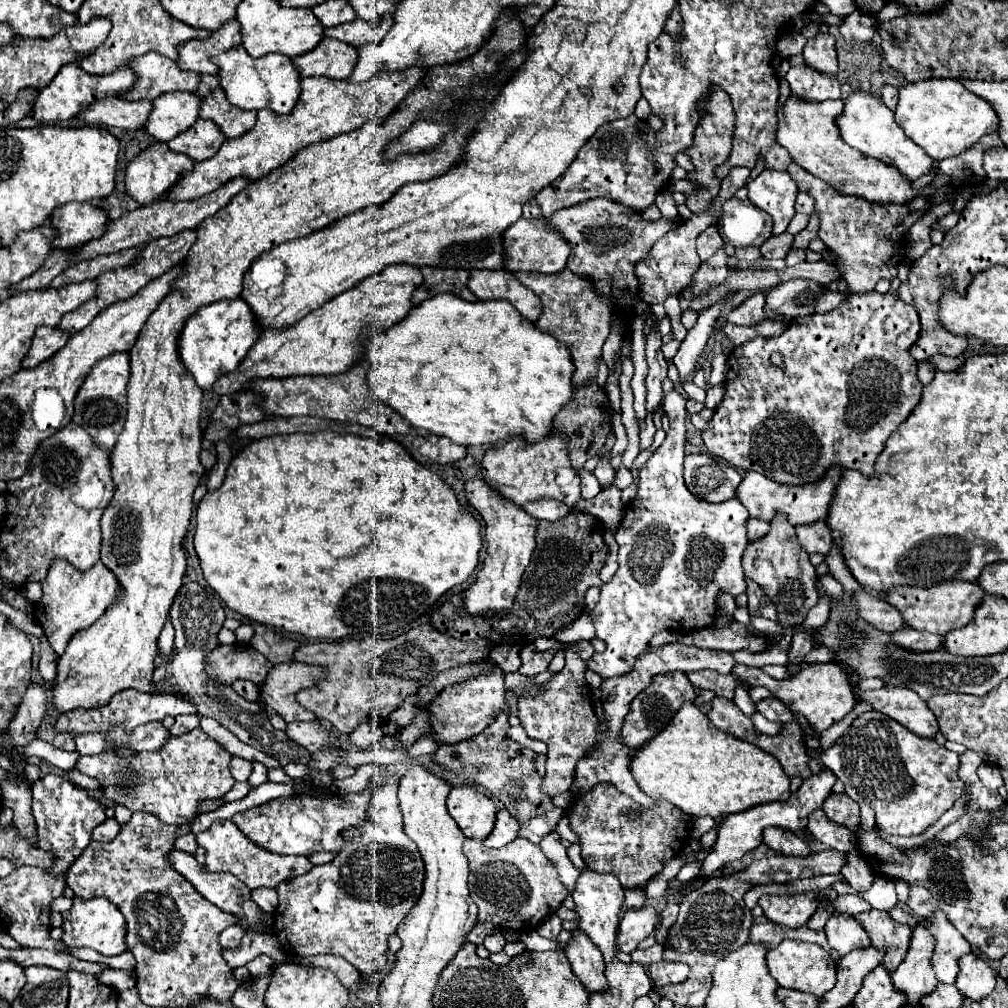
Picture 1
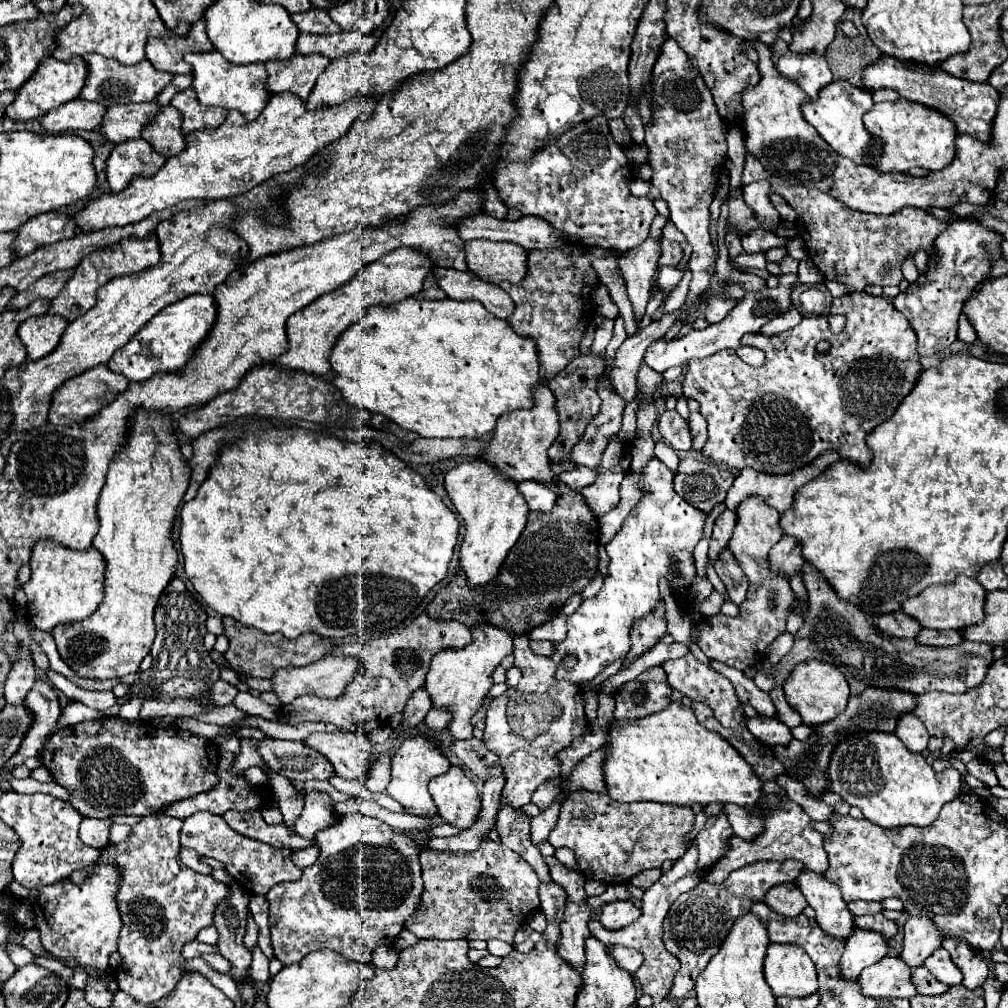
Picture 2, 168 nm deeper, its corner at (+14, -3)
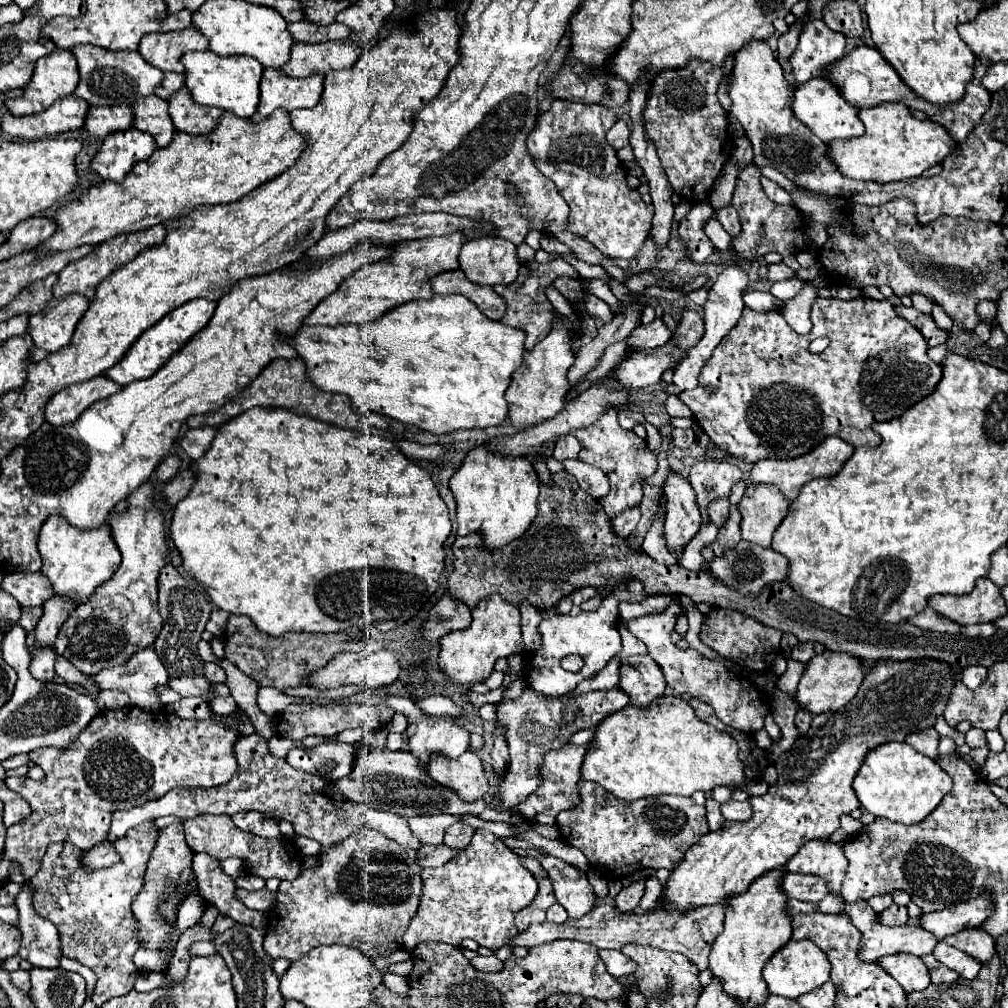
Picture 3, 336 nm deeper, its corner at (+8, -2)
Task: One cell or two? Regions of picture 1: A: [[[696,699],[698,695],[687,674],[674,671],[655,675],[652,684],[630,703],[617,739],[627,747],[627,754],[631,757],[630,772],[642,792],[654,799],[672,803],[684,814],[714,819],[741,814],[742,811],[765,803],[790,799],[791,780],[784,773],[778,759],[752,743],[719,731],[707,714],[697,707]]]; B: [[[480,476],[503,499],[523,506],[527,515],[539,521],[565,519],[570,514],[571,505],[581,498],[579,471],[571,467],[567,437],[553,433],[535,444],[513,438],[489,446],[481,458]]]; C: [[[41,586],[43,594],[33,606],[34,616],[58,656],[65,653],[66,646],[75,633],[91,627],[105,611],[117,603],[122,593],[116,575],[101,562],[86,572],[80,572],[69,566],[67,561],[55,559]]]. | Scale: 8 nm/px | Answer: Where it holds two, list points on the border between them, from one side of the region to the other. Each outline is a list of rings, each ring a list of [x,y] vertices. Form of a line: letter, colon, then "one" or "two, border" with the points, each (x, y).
A: two, border (695, 704), (686, 702), (673, 715), (667, 725), (647, 742), (633, 758)
B: two, border (523, 506), (540, 498), (553, 498), (570, 506)
C: one

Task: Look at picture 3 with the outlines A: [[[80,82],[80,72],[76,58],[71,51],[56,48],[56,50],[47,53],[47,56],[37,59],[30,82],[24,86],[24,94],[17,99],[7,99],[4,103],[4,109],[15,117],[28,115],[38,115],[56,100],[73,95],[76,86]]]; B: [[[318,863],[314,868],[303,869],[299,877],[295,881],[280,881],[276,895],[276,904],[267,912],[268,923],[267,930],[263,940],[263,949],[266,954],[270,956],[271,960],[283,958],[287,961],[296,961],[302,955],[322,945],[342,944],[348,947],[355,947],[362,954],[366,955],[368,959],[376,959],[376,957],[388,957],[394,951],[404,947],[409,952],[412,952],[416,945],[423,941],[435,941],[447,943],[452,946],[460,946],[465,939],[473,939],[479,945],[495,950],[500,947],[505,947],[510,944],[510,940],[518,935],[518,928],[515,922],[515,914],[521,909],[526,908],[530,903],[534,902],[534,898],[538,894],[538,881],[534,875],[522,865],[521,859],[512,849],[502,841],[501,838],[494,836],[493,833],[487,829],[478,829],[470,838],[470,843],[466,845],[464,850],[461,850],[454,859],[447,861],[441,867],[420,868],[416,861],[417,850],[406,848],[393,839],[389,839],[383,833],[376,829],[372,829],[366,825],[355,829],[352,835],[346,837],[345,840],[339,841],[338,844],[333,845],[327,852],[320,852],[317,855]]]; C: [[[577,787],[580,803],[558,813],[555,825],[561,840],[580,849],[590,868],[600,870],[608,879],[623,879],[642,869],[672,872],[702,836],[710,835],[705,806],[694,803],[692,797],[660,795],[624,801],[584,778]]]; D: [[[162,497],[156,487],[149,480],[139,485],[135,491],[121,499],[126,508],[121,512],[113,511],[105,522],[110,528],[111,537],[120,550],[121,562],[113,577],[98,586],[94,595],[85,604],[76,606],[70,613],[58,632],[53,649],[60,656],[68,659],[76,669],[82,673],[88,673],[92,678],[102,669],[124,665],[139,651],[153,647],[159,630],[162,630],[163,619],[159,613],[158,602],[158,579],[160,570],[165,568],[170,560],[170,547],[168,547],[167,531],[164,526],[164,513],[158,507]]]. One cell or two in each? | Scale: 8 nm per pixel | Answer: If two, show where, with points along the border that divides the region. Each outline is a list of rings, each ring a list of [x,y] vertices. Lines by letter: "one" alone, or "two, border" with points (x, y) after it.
A: one
B: two, border (422, 868), (420, 873), (422, 890), (417, 909), (409, 919), (403, 933), (403, 946)
C: one
D: one

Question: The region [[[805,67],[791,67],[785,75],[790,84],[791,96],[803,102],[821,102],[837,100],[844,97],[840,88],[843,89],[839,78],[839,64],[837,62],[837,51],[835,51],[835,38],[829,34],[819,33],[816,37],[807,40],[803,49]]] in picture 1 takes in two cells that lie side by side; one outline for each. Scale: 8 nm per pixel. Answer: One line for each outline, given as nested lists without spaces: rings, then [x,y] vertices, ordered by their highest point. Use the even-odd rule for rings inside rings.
[[[819,33],[816,37],[808,39],[803,49],[803,57],[805,66],[824,75],[838,76],[839,64],[835,51],[835,38],[831,35]]]
[[[791,67],[785,75],[791,96],[803,102],[821,102],[844,97],[839,78],[824,75],[811,67]]]

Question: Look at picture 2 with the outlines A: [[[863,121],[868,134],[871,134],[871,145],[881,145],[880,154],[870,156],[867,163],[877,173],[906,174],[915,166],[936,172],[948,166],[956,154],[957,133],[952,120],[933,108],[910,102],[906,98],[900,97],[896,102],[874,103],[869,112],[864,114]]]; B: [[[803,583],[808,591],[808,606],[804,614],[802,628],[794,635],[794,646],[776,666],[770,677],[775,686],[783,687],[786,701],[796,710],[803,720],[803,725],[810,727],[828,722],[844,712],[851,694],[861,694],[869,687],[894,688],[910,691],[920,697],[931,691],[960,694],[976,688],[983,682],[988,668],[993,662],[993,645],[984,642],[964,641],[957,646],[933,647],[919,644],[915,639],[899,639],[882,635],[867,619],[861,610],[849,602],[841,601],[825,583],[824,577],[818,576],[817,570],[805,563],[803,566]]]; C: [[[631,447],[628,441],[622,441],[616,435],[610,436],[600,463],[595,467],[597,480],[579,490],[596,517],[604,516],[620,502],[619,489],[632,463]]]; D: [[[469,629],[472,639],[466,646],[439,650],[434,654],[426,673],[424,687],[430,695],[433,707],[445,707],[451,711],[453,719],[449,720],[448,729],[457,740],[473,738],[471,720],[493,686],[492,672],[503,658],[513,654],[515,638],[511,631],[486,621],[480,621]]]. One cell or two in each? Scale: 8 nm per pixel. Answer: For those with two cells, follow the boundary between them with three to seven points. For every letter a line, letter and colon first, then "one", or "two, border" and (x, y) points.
A: one
B: two, border (783, 686), (782, 682), (801, 661), (819, 658), (831, 663), (843, 675), (851, 693)
C: one
D: one

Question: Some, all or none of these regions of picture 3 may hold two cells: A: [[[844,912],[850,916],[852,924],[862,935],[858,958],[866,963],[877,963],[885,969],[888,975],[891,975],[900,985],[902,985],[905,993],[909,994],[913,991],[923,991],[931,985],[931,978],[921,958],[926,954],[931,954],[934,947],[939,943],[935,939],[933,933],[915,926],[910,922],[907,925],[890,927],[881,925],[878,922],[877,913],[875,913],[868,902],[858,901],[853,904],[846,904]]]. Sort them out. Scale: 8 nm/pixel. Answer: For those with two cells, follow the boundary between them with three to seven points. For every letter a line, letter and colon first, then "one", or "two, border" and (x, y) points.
A: two, border (920, 958), (914, 954), (899, 952), (882, 956), (878, 961)

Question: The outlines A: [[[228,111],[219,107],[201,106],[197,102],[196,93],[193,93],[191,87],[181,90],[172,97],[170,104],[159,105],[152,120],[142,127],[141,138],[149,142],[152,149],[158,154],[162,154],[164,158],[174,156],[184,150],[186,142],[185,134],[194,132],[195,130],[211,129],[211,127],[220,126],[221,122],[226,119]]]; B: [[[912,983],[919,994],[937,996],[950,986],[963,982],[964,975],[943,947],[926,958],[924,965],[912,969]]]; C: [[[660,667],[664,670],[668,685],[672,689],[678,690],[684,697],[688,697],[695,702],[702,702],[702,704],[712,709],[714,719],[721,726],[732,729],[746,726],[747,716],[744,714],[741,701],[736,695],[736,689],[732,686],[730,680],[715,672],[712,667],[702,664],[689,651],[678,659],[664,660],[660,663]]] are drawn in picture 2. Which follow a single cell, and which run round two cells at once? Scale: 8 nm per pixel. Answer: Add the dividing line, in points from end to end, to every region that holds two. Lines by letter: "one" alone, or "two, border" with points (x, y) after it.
A: two, border (170, 103), (180, 114), (179, 129), (184, 135)
B: two, border (922, 965), (935, 977), (948, 987)
C: one

